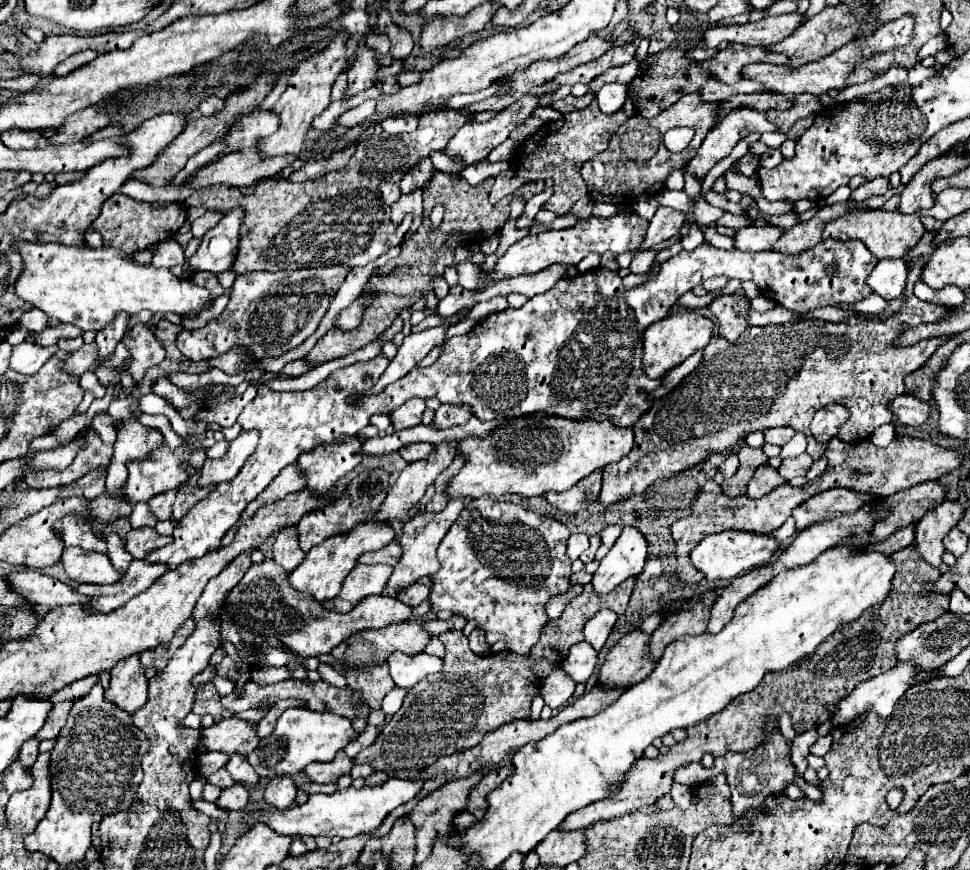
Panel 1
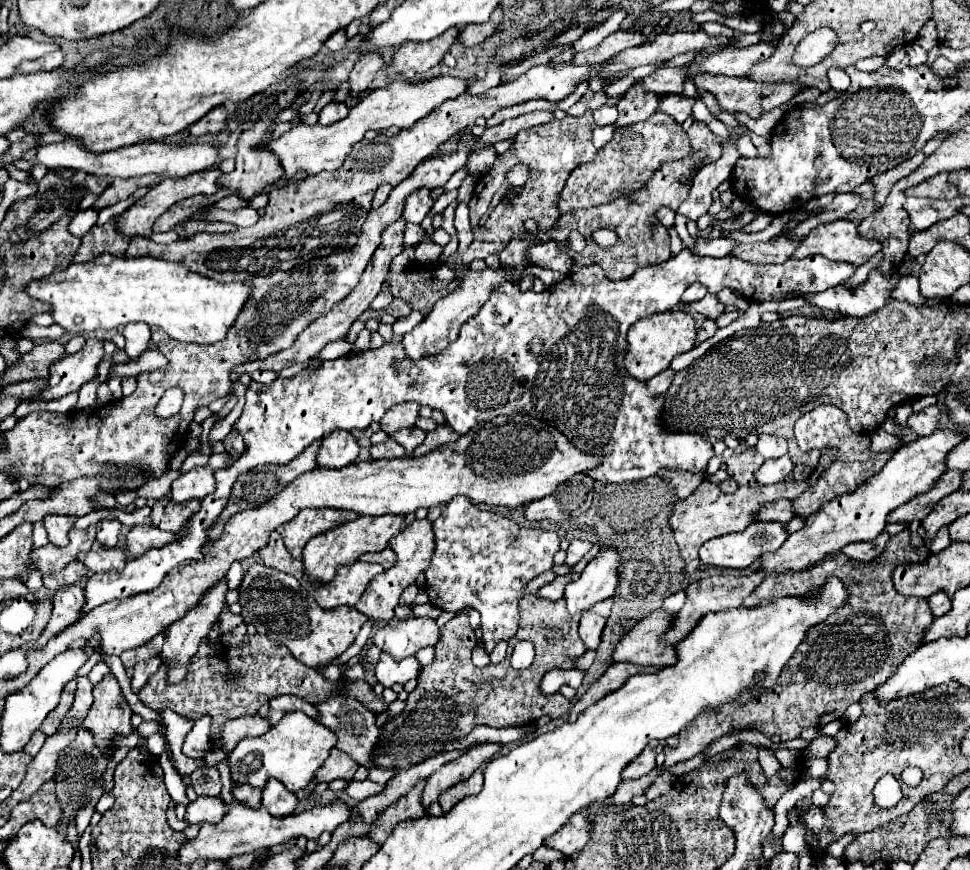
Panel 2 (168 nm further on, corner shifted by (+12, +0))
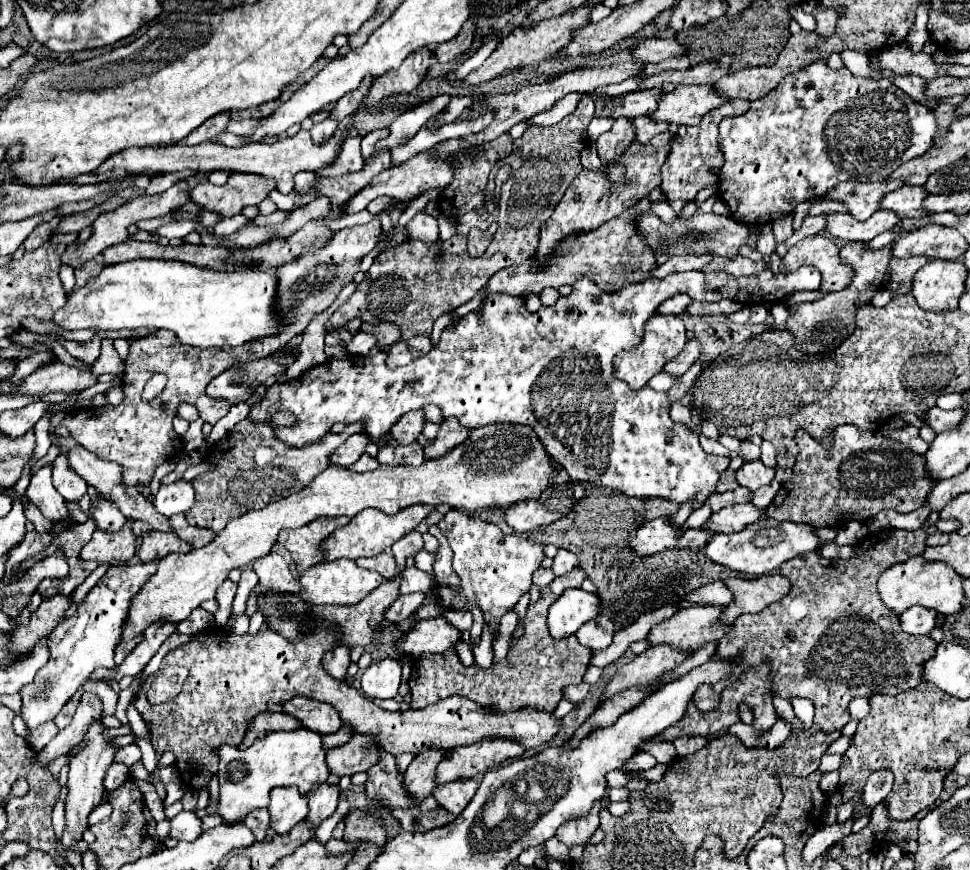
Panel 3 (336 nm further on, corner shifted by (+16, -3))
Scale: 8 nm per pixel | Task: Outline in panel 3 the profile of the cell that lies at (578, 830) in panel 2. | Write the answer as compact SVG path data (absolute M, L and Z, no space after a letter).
M596 801L592 811L584 817L584 819L576 819L576 821L568 821L564 823L562 827L558 827L556 831L556 839L562 841L564 845L568 847L574 847L574 845L586 845L592 835L596 833L600 821L598 821L598 813L602 809L602 803Z

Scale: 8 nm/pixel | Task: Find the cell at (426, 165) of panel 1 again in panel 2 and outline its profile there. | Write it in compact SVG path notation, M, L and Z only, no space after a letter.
M414 192L406 200L404 208L404 220L412 224L422 224L422 220L430 214L434 200L430 198L430 192Z

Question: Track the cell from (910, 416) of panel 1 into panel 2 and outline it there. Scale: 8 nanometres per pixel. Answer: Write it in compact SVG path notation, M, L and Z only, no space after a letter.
M928 406L918 414L912 414L908 418L908 426L918 432L918 436L928 436L940 426L940 414L942 410L938 406Z

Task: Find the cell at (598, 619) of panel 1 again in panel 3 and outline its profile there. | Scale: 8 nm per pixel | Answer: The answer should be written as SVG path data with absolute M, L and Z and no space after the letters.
M598 615L596 619L584 623L580 631L576 631L576 639L584 647L590 647L592 651L606 649L612 643L612 637L614 637L614 625L606 615Z

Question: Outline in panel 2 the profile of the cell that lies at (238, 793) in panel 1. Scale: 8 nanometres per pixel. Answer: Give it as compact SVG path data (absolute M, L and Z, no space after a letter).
M200 796L192 804L188 804L184 820L190 826L216 824L216 822L222 820L224 812L226 812L226 806L224 806L224 802L220 798L204 798L204 796Z

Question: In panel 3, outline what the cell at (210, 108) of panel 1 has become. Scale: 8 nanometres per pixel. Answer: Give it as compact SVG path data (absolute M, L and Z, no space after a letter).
M218 113L214 117L210 117L206 123L202 123L198 129L194 129L190 135L184 139L186 145L198 145L202 141L210 141L214 137L218 137L220 133L226 131L226 125L230 121L230 113Z

